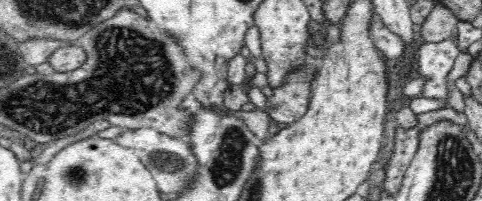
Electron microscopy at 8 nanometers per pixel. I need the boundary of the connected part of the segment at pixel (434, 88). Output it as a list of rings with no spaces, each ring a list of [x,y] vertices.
[[[448,37],[438,43],[425,42],[417,50],[416,73],[427,79],[419,95],[426,99],[449,101],[447,75],[461,51],[457,40]]]

